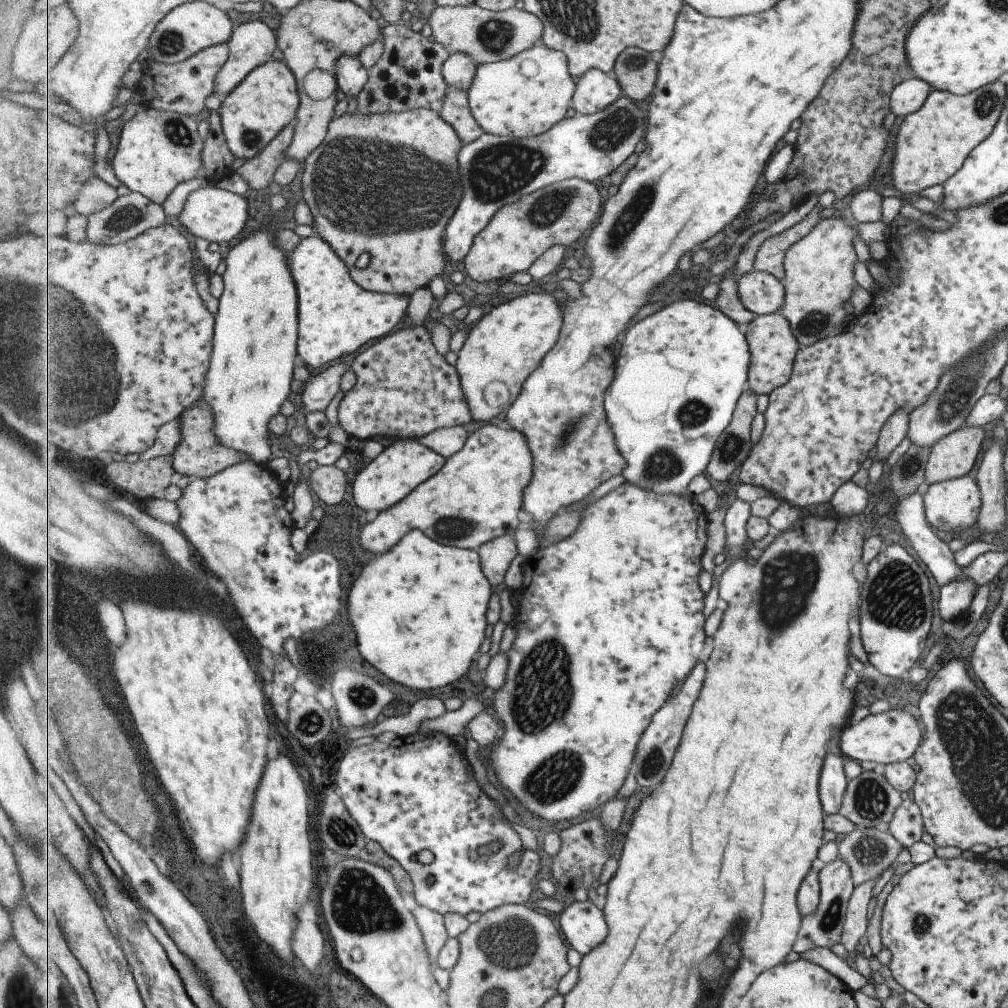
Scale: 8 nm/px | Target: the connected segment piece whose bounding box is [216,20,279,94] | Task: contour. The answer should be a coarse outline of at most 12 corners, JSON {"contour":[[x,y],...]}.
{"contour":[[239,25],[216,88],[228,94],[274,59],[276,30]]}

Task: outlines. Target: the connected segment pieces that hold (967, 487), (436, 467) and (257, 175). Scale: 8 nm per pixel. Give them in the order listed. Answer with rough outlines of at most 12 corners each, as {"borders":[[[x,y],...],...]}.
{"borders":[[[968,475],[932,483],[926,520],[938,532],[970,528],[982,506]],[[416,439],[386,448],[353,480],[355,502],[385,510],[448,458]],[[285,128],[260,155],[237,170],[264,190],[288,160],[297,129]]]}

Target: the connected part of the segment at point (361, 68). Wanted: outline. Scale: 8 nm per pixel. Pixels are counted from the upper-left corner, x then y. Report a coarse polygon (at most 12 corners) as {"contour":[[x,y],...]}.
{"contour":[[360,57],[339,60],[336,76],[346,98],[358,98],[369,83]]}

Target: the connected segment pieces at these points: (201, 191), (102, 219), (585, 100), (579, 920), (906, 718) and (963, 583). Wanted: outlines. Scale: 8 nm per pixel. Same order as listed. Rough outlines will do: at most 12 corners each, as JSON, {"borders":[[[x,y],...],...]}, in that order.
{"borders":[[[217,184],[191,194],[180,222],[209,242],[238,240],[244,195]],[[133,191],[81,222],[88,240],[120,244],[169,214]],[[593,69],[578,78],[575,110],[612,107],[624,89],[616,75]],[[591,901],[561,914],[567,942],[590,954],[610,936],[606,914]],[[871,713],[842,730],[865,766],[908,760],[923,743],[913,714]],[[970,578],[941,586],[941,618],[969,608],[977,586]]]}

